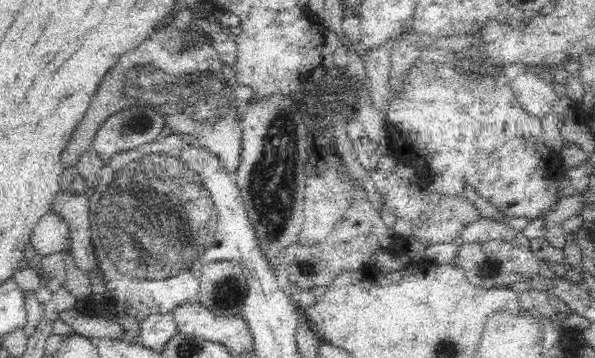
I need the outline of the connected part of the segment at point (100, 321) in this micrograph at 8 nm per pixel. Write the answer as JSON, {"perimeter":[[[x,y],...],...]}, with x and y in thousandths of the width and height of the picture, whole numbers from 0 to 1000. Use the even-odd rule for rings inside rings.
{"perimeter":[[[126,863],[103,869],[97,891],[119,911],[121,933],[148,941],[156,955],[173,944],[205,947],[210,911],[185,885],[143,880]]]}

